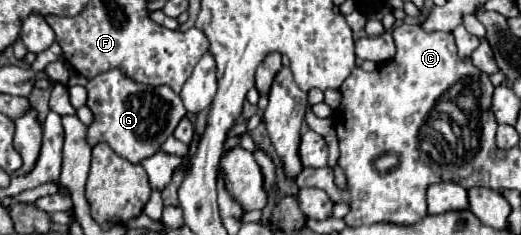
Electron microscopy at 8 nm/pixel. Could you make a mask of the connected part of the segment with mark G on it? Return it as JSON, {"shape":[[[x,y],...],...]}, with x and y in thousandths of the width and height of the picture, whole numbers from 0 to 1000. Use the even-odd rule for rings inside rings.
{"shape":[[[230,298],[188,315],[165,357],[165,383],[165,451],[180,494],[180,519],[165,553],[165,604],[173,621],[203,604],[226,664],[250,681],[253,698],[269,698],[276,672],[307,647],[315,596],[330,579],[342,519],[357,494],[345,409],[322,366],[269,357]]]}

